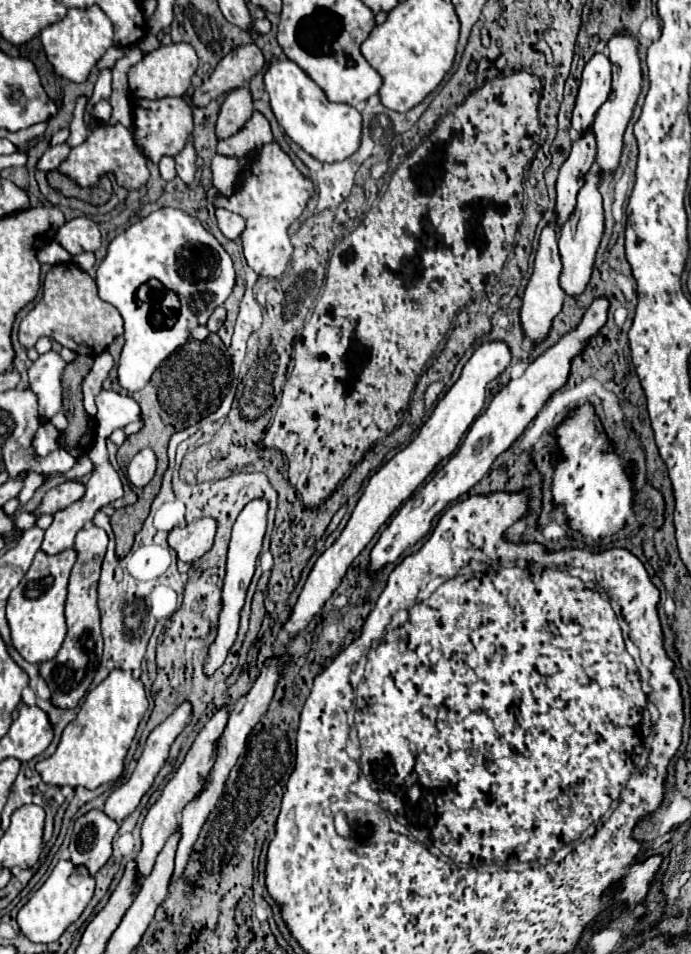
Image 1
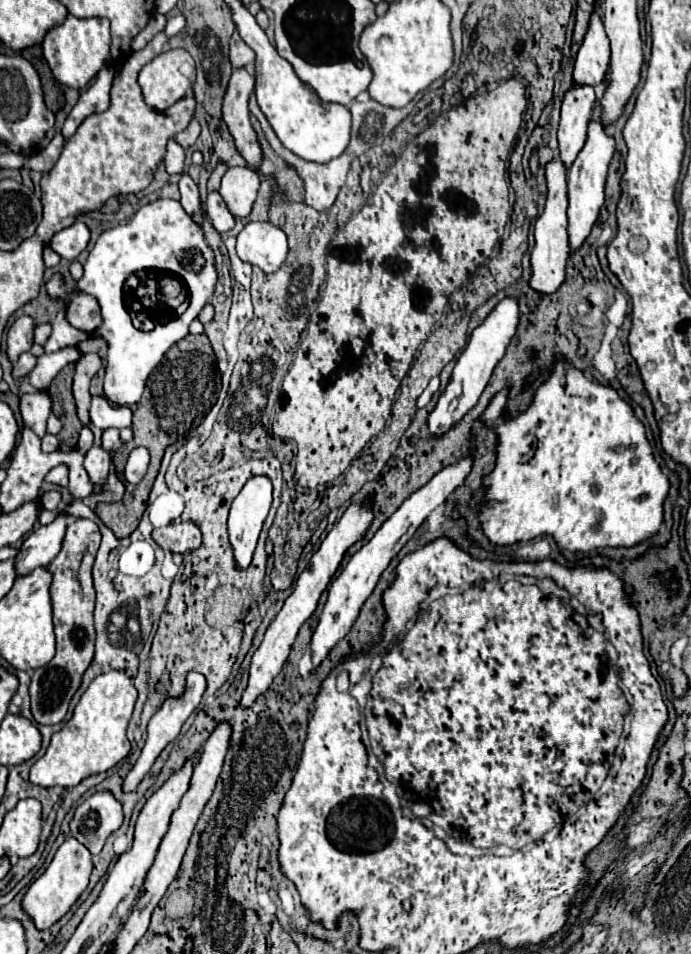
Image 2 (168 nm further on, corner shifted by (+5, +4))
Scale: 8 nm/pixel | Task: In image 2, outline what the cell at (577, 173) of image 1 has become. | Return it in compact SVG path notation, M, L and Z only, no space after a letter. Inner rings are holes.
M573 84L565 96L561 106L561 122L559 122L559 156L565 162L565 166L571 166L577 158L579 150L585 144L587 136L587 124L591 120L595 106L595 88Z

